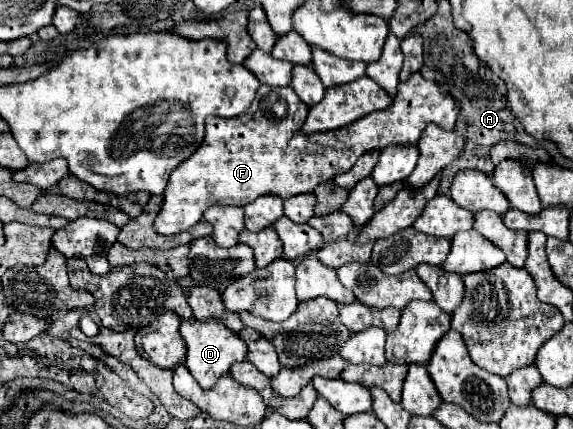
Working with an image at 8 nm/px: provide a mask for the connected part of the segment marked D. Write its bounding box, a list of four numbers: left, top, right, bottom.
[181,320,247,388]

